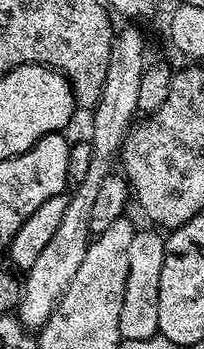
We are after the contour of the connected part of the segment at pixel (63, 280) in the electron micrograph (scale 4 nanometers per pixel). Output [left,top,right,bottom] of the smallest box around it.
[17,25,148,333]

